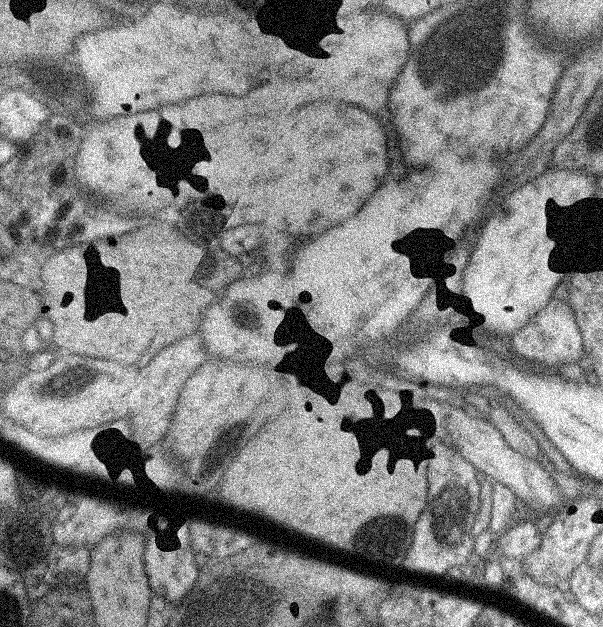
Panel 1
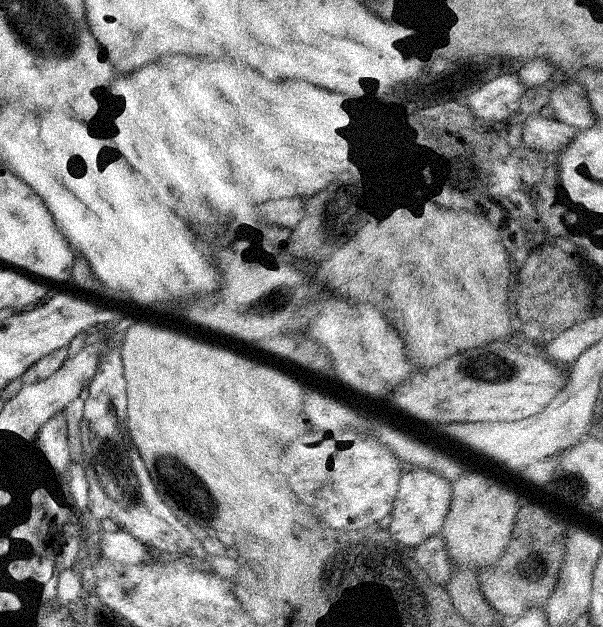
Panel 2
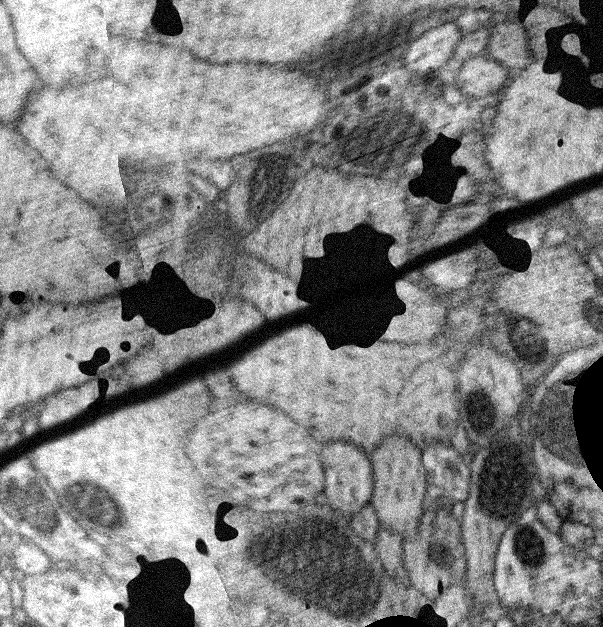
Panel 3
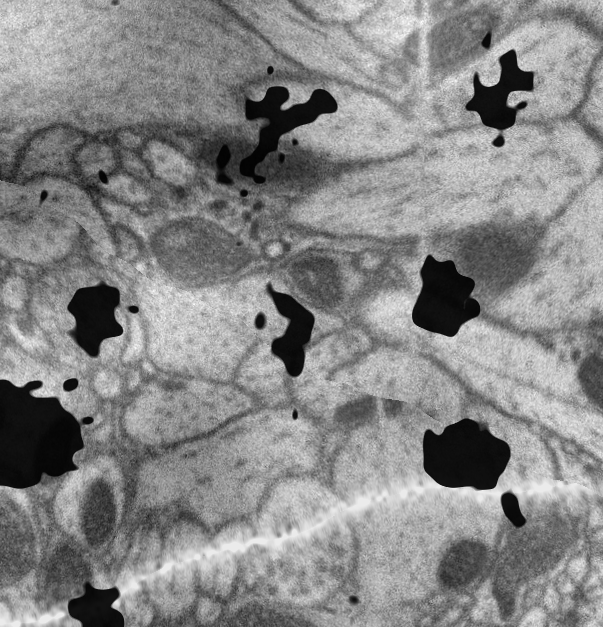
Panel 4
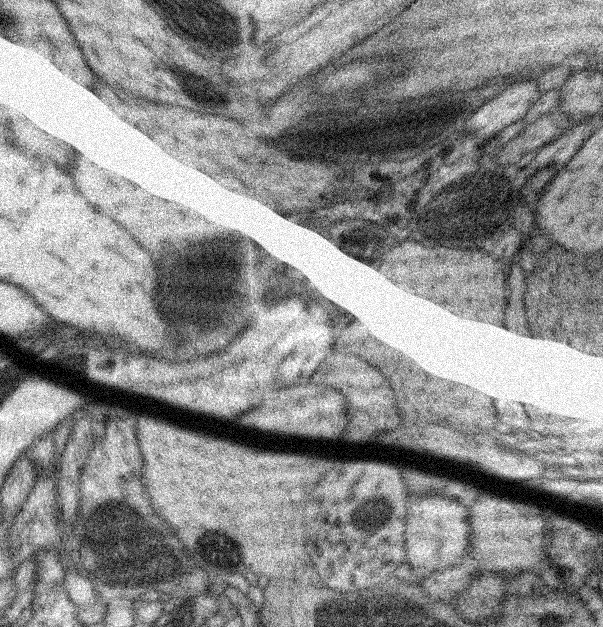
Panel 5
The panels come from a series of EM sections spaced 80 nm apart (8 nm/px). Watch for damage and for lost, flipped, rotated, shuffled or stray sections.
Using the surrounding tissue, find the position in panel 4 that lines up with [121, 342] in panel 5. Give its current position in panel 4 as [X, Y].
[560, 327]

